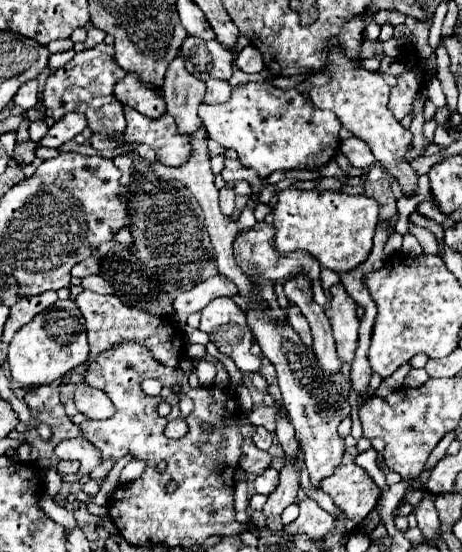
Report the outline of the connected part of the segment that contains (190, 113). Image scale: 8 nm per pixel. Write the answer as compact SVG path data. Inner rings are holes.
M179 55L169 73L165 75L163 97L167 103L167 113L175 119L179 133L193 135L203 127L203 121L197 115L197 107L203 103L205 83L185 71L183 57Z

